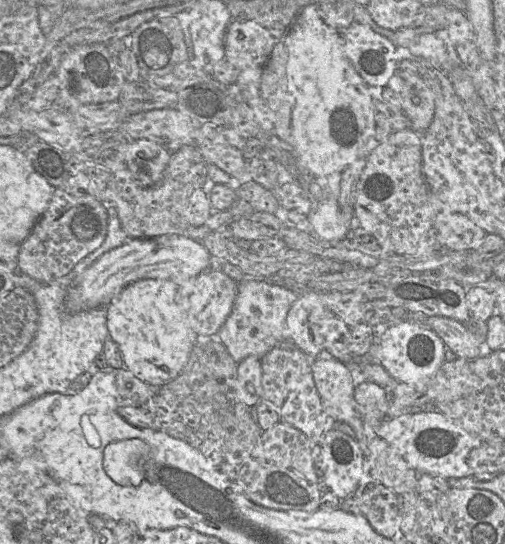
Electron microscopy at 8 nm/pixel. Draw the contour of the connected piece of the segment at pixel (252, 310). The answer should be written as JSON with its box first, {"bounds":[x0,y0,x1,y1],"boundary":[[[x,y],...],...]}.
{"bounds":[217,275,298,363],"boundary":[[[245,275],[242,281],[237,282],[233,309],[217,333],[217,338],[237,363],[251,355],[262,358],[276,346],[296,347],[287,336],[286,317],[298,294],[265,280]]]}

